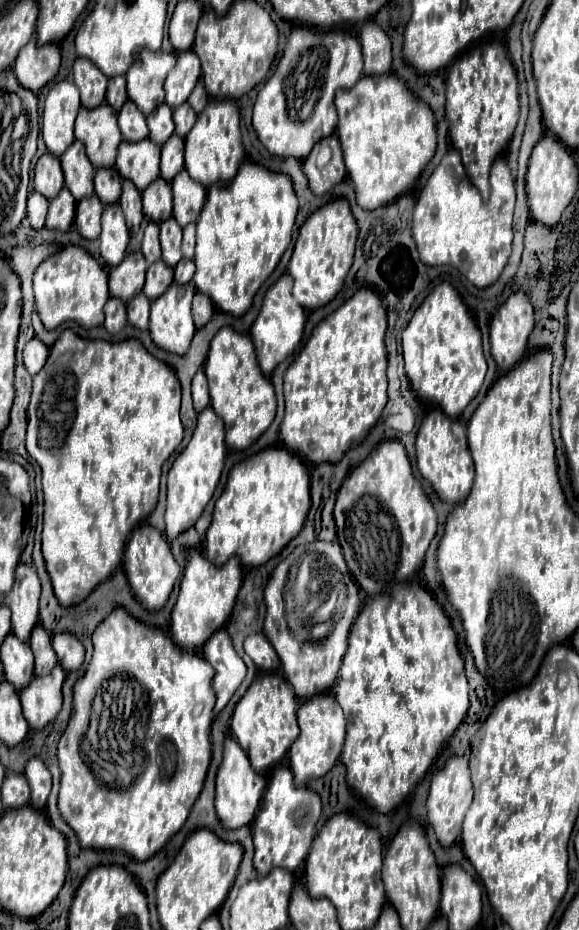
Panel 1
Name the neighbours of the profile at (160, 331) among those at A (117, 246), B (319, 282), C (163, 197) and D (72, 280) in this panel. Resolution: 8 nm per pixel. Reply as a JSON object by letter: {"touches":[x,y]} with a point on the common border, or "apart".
{"A":"apart","B":"apart","C":"apart","D":"apart"}

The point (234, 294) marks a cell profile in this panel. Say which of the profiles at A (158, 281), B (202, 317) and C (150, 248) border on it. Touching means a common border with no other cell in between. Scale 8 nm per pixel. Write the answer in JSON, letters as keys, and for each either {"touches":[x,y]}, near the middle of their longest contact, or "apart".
{"A":"apart","B":{"touches":[209,297]},"C":"apart"}

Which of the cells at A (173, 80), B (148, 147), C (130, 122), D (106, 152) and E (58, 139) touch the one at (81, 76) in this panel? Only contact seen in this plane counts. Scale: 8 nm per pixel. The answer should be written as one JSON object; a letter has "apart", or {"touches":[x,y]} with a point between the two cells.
{"A":"apart","B":"apart","C":"apart","D":{"touches":[93,107]},"E":{"touches":[78,90]}}

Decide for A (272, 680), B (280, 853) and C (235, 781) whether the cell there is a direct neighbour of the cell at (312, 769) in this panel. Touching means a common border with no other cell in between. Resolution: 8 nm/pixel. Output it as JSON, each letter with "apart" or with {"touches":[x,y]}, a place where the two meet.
{"A":{"touches":[299,729]},"B":{"touches":[293,775]},"C":"apart"}

